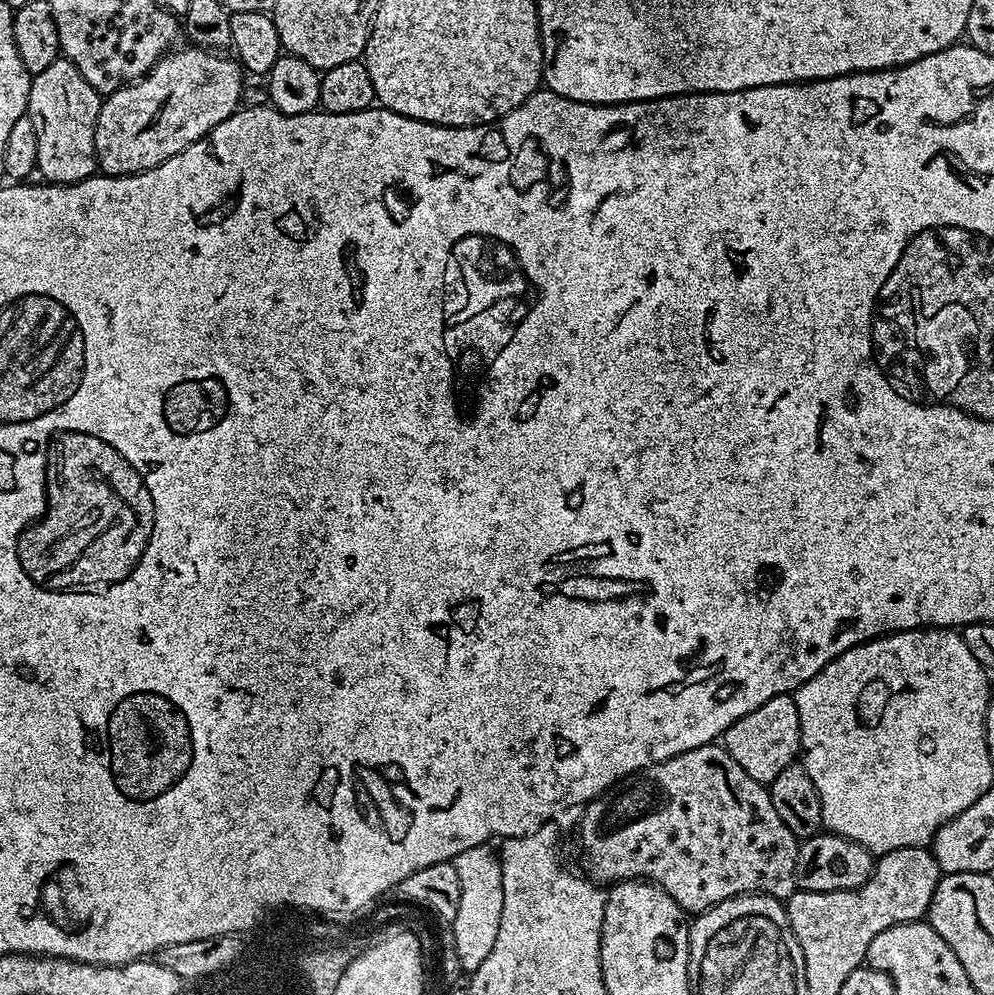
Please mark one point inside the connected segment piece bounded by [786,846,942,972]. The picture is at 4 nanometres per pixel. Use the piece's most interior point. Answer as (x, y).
(902, 885)

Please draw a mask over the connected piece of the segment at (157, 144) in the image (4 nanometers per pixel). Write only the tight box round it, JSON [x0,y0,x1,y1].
[94,46,246,176]

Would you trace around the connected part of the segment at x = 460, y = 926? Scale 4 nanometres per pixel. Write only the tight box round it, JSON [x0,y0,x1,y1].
[450,845,502,973]

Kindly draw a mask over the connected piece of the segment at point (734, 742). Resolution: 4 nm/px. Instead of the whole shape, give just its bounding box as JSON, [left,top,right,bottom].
[722,695,801,786]

